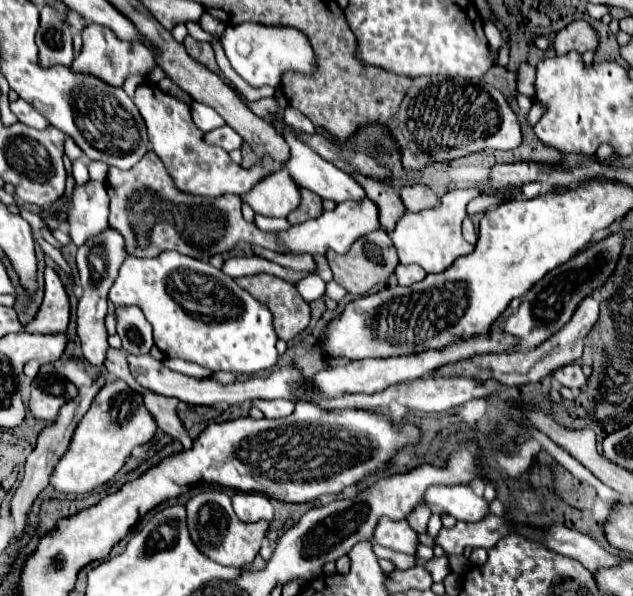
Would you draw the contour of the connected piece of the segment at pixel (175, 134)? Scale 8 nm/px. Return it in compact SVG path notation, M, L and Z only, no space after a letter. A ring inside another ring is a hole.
M153 82L141 84L135 92L133 102L137 104L137 108L139 108L145 124L147 124L151 150L161 158L161 162L167 168L167 174L173 178L175 186L181 192L197 194L197 196L209 196L209 198L217 198L223 194L241 196L241 194L249 192L263 176L277 170L277 164L271 158L263 158L261 164L257 164L249 170L235 164L223 148L207 144L203 140L205 134L193 124L189 106L185 102L177 100L175 96L163 92Z

